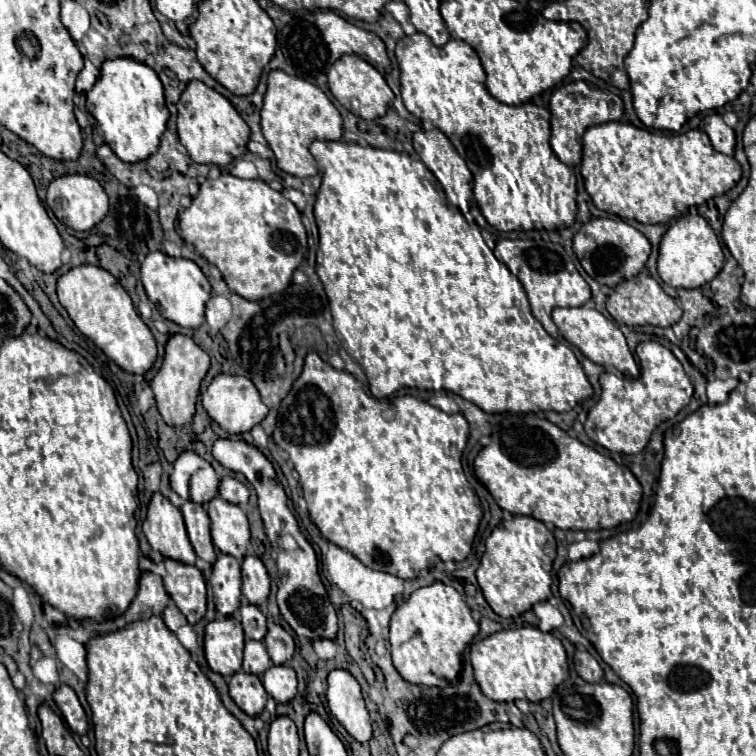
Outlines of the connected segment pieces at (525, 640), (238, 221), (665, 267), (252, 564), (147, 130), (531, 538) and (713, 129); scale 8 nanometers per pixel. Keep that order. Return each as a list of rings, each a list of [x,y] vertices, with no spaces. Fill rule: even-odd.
[[[534,626],[500,630],[484,640],[478,640],[470,648],[470,658],[480,690],[496,702],[514,702],[518,698],[540,702],[548,698],[564,680],[568,680],[570,674],[562,642],[554,634],[542,632]]]
[[[222,172],[216,180],[206,178],[200,184],[200,192],[194,196],[192,204],[180,214],[178,228],[184,242],[194,244],[196,252],[200,252],[210,264],[214,264],[222,272],[230,292],[236,292],[246,300],[262,300],[270,294],[284,292],[292,282],[294,270],[304,260],[308,250],[302,216],[288,198],[272,190],[264,180],[242,180],[228,172]]]
[[[686,214],[678,218],[662,236],[658,274],[674,288],[700,288],[708,284],[724,266],[724,254],[712,226],[698,214]]]
[[[248,554],[242,562],[242,594],[250,604],[260,606],[270,594],[270,578],[256,554]]]
[[[114,58],[102,64],[100,78],[86,92],[86,108],[102,130],[104,142],[124,162],[146,160],[152,152],[156,152],[170,116],[158,74],[134,58]]]
[[[514,516],[512,520],[502,520],[490,534],[490,538],[486,540],[486,552],[480,560],[480,568],[476,572],[478,584],[482,588],[482,594],[486,598],[486,602],[490,604],[490,608],[502,616],[502,618],[518,618],[520,614],[524,614],[526,610],[530,610],[536,602],[548,600],[550,598],[550,570],[552,570],[552,562],[556,558],[556,540],[552,536],[552,532],[536,518],[532,516]]]
[[[708,114],[702,120],[702,130],[710,136],[710,142],[718,152],[724,152],[728,156],[734,154],[734,146],[736,146],[734,130],[718,114]]]

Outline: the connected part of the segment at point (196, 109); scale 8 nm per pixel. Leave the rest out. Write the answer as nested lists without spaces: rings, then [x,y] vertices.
[[[192,80],[178,102],[178,136],[194,162],[228,166],[234,158],[246,154],[250,128],[222,94],[208,88],[204,82]]]

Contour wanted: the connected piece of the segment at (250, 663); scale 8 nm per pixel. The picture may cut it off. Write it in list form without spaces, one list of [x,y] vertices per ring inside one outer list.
[[[246,640],[246,646],[244,646],[244,672],[256,672],[256,674],[262,674],[264,670],[268,670],[272,666],[272,660],[266,652],[266,646],[260,642],[260,640]]]

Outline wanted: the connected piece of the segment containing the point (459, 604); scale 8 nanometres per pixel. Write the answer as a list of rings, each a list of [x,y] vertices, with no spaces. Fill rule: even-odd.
[[[434,582],[410,594],[410,598],[396,608],[390,620],[390,654],[400,676],[410,684],[444,686],[456,682],[462,668],[462,654],[472,638],[478,634],[464,596],[442,582]]]

